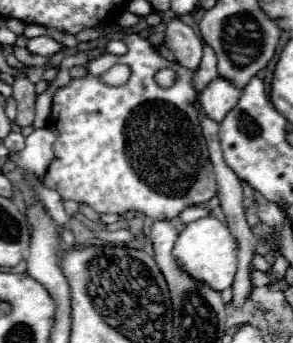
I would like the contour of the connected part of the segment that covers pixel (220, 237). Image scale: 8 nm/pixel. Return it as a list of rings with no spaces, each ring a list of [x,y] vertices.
[[[212,216],[190,222],[180,232],[180,236],[172,248],[172,256],[178,264],[178,268],[182,272],[186,272],[192,280],[206,282],[212,290],[218,290],[218,292],[232,286],[234,274],[236,274],[236,242],[224,222],[220,222]]]

